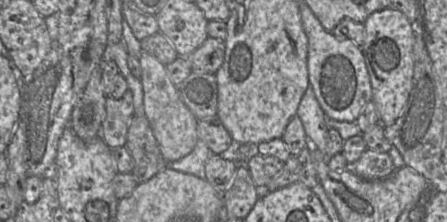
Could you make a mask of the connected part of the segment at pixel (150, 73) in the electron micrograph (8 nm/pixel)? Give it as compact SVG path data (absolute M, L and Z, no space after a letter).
M142 52L139 62L141 65L140 81L143 86L145 116L164 160L166 162L178 161L187 156L198 141L198 120L182 101L178 88L168 77L165 65L147 52Z

